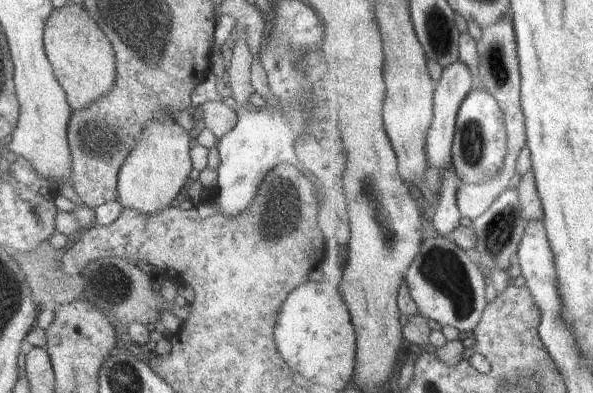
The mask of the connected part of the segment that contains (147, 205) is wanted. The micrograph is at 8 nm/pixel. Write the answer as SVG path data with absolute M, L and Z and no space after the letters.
M149 122L145 124L141 138L119 169L117 197L121 208L129 208L143 214L155 214L169 208L181 193L192 170L190 152L194 138L175 122Z

